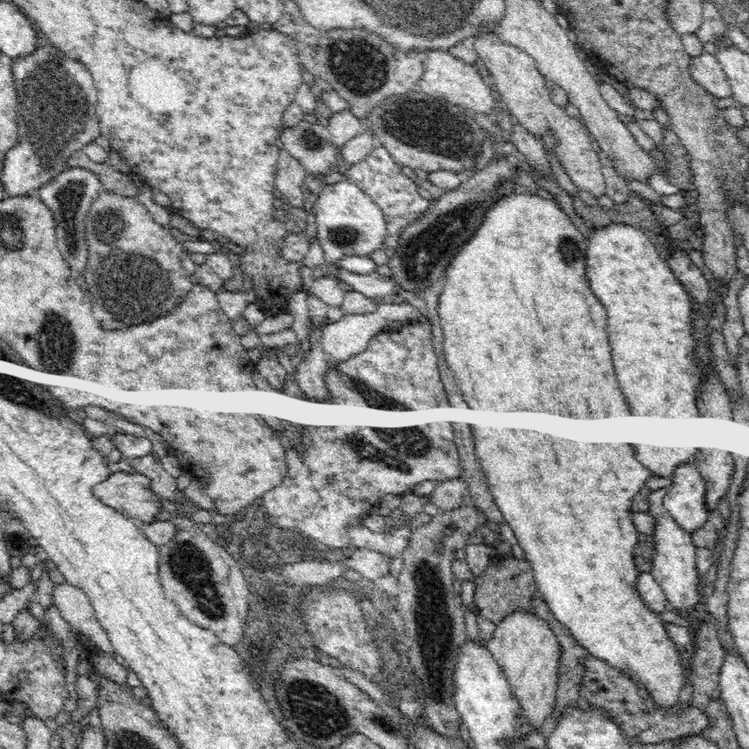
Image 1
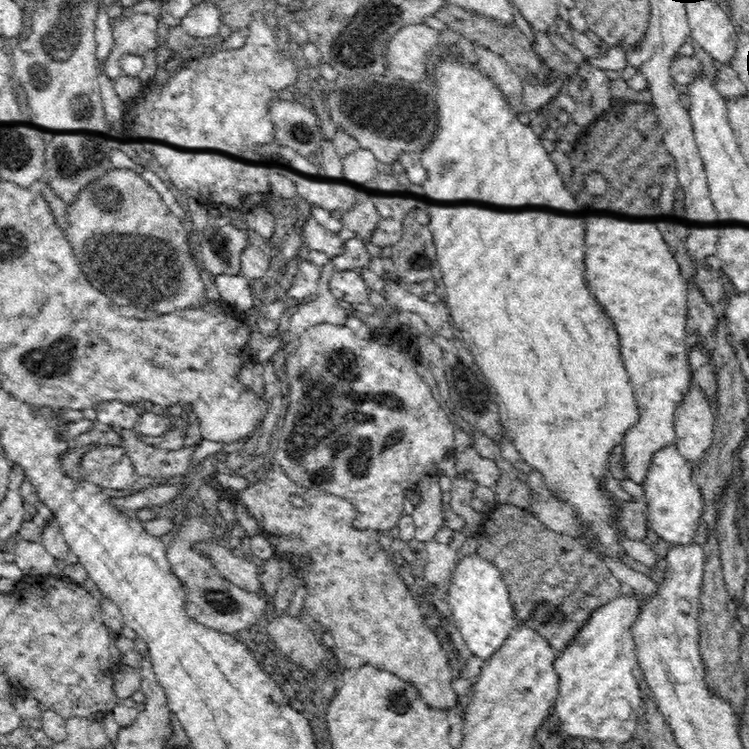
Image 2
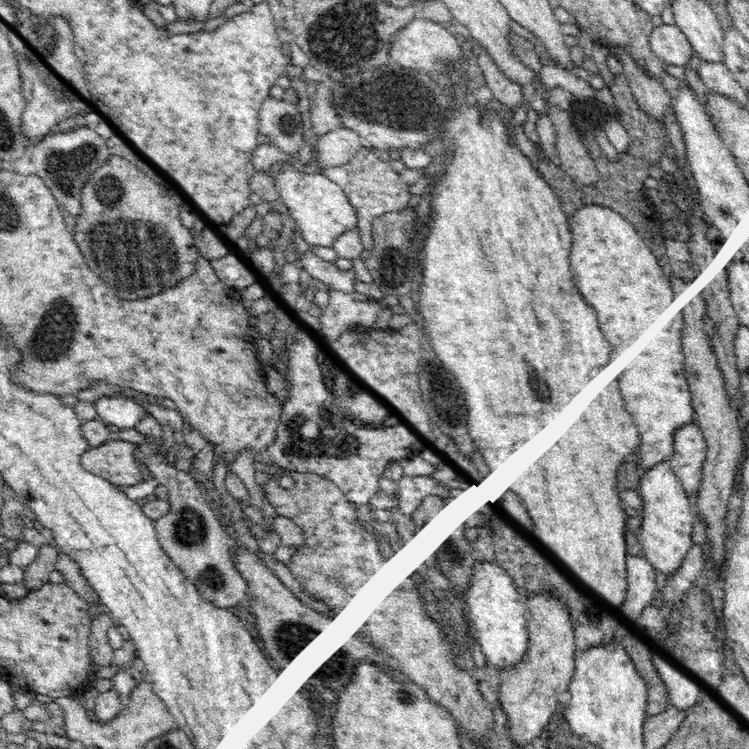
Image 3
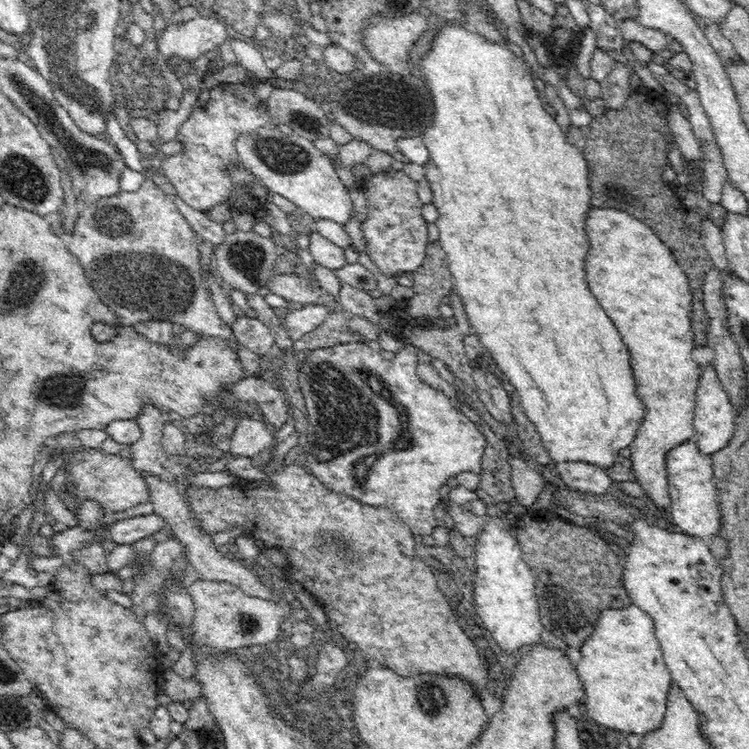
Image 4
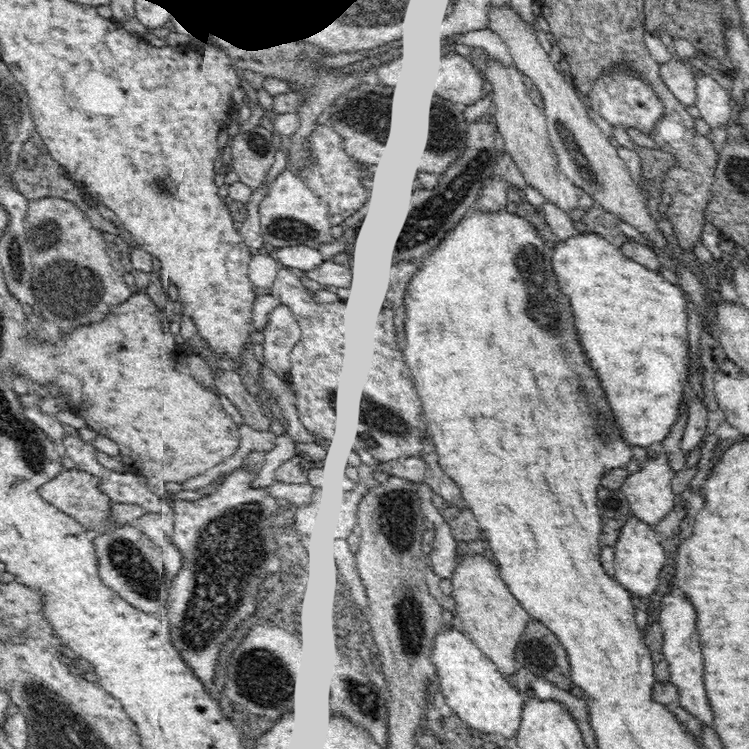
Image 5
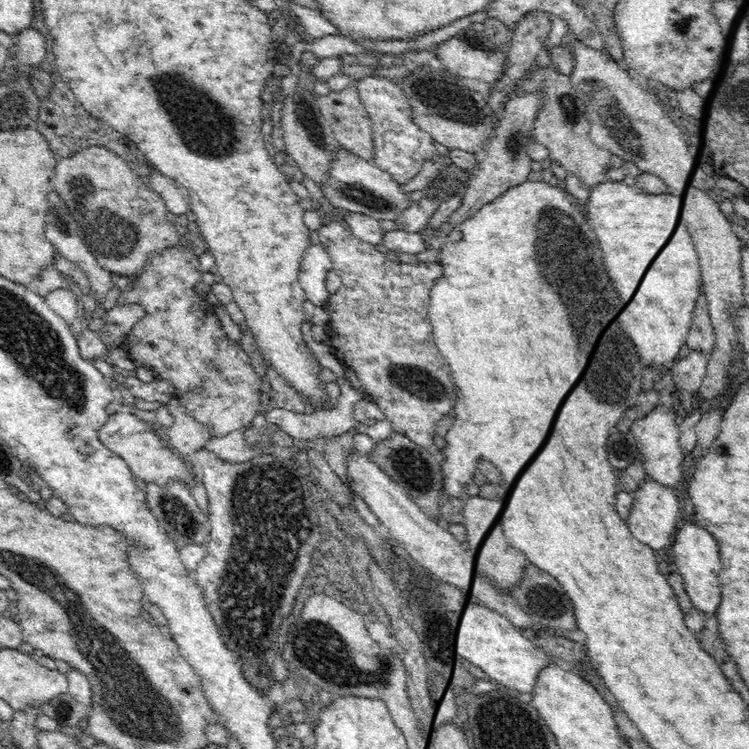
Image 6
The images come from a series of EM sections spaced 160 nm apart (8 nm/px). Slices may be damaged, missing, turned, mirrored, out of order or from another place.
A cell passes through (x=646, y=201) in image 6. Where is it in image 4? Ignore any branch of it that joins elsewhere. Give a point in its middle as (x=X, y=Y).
(x=633, y=275)

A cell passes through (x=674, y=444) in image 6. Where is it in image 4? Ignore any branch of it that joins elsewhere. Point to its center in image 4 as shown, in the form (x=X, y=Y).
(x=715, y=421)

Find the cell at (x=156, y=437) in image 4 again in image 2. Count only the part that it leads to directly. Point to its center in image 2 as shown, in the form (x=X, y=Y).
(x=148, y=461)

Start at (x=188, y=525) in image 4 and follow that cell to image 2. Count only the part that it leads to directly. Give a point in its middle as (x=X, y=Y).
(x=243, y=574)

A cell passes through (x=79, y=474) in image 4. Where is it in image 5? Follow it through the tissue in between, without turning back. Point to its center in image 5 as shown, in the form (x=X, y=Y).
(x=76, y=492)

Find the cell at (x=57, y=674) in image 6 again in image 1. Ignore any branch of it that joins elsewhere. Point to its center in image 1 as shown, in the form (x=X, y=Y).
(x=4, y=734)

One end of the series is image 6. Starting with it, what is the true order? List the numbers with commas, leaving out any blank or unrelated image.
6, 5, 1, 3, 2, 4

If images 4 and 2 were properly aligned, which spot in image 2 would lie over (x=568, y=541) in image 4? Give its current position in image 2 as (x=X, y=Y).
(x=552, y=541)

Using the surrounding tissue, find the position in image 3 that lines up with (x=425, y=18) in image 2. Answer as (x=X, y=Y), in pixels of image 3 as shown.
(x=418, y=4)

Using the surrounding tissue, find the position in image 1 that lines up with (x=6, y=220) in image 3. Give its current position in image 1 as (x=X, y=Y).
(x=14, y=253)

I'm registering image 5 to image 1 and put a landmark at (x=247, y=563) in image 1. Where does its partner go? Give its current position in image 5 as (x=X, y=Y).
(x=199, y=540)

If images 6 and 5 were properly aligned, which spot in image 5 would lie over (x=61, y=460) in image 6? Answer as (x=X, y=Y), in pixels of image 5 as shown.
(x=4, y=513)

